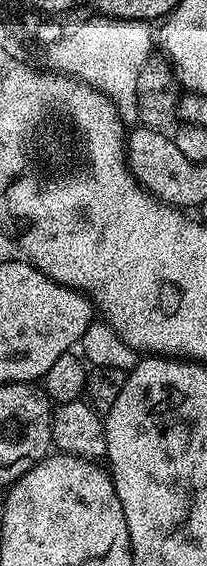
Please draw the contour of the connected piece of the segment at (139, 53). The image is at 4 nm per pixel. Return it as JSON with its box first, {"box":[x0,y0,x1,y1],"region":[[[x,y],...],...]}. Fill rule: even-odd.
{"box":[48,25,154,126],"region":[[[151,25],[134,26],[126,34],[74,34],[68,36],[62,42],[56,42],[56,46],[52,46],[48,50],[48,58],[50,58],[49,69],[65,72],[70,75],[74,70],[78,70],[75,77],[79,80],[85,81],[86,84],[92,85],[94,88],[100,89],[104,86],[105,93],[107,90],[114,92],[112,96],[116,96],[116,101],[122,100],[122,104],[126,108],[119,108],[118,112],[124,124],[128,126],[135,125],[138,119],[138,103],[136,102],[136,89],[134,84],[137,84],[137,79],[140,76],[141,67],[147,62],[150,55],[153,55],[154,48],[152,48],[152,30]]]}

